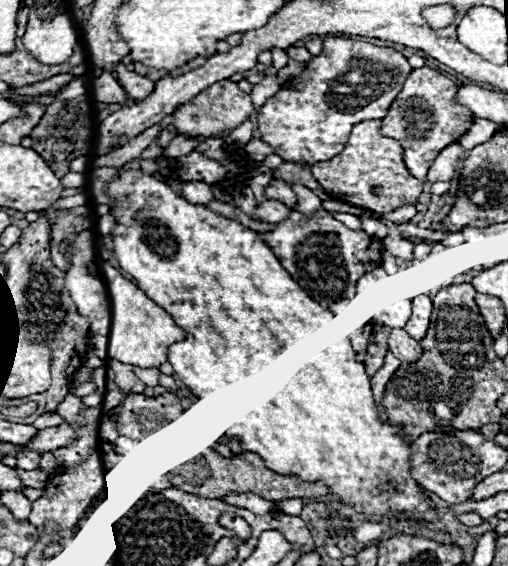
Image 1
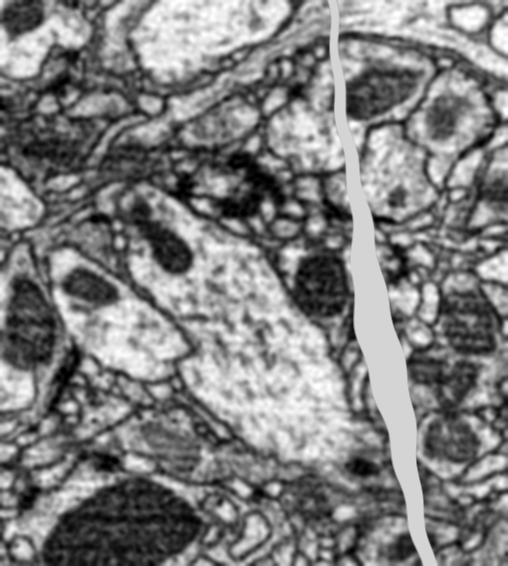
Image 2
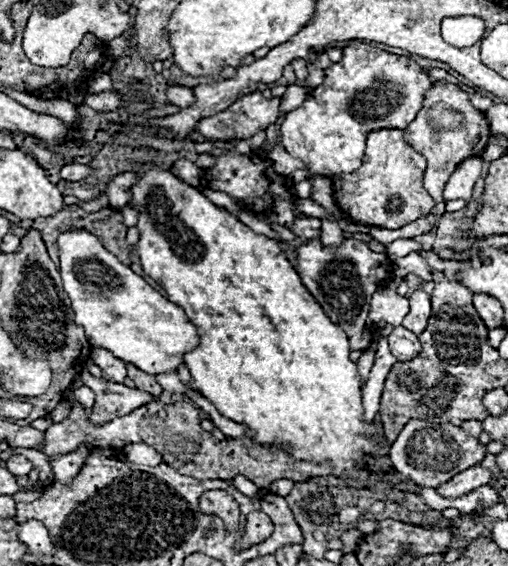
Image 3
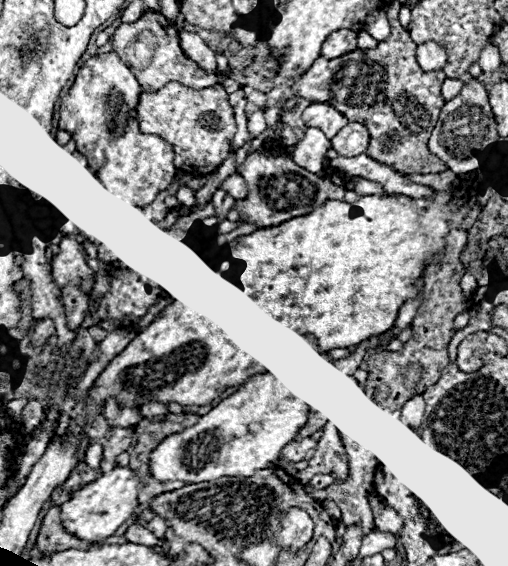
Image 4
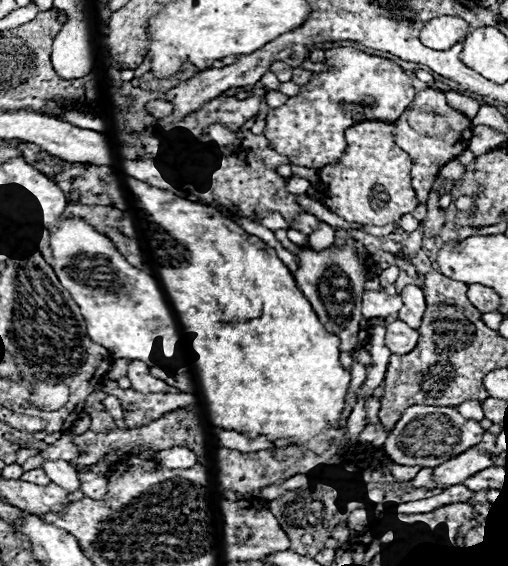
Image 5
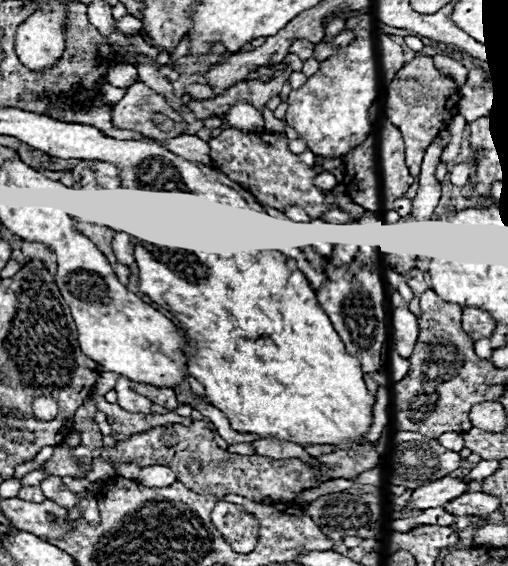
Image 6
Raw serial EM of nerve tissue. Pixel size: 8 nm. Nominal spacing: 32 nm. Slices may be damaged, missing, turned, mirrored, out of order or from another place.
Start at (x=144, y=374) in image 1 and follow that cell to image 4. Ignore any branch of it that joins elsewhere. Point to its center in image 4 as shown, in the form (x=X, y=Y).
(x=346, y=367)

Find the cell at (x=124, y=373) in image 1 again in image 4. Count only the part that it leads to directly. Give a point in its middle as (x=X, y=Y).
(x=316, y=421)

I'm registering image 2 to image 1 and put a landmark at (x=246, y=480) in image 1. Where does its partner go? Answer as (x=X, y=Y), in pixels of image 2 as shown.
(x=230, y=465)

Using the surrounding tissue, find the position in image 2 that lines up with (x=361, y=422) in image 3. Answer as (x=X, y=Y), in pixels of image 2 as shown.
(x=347, y=419)

